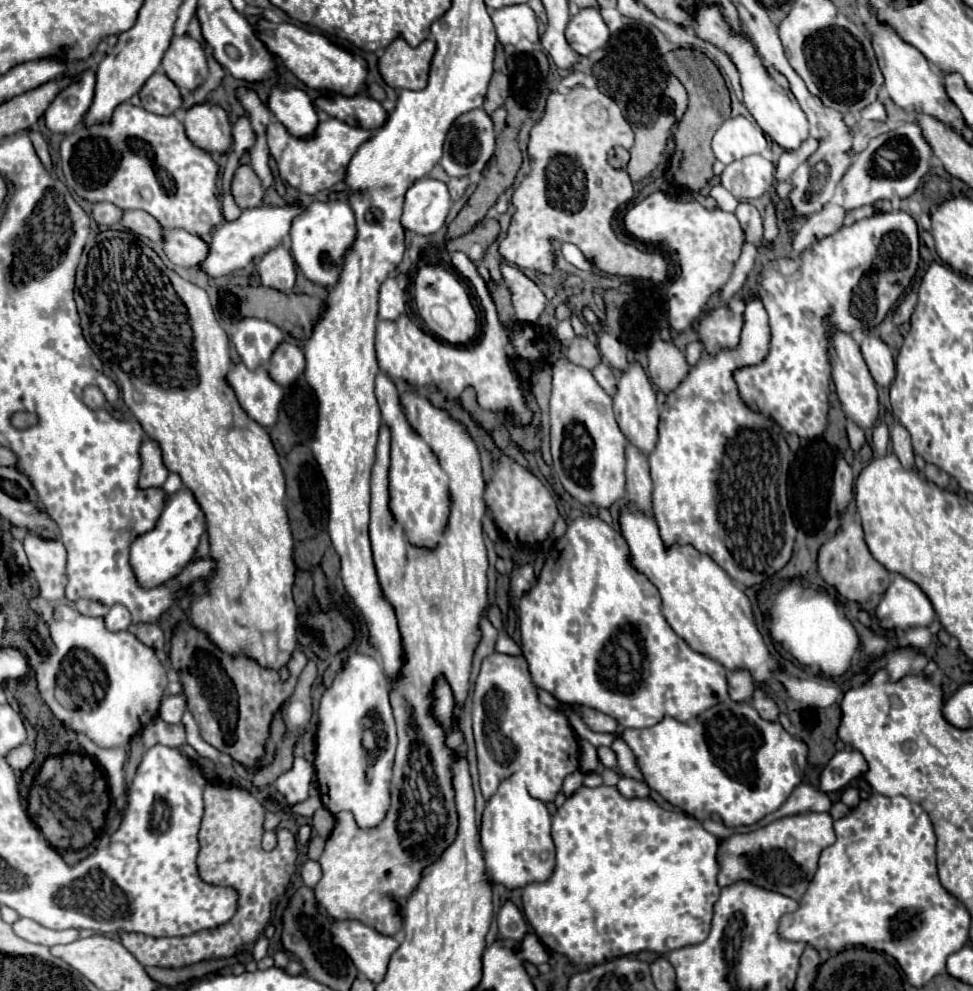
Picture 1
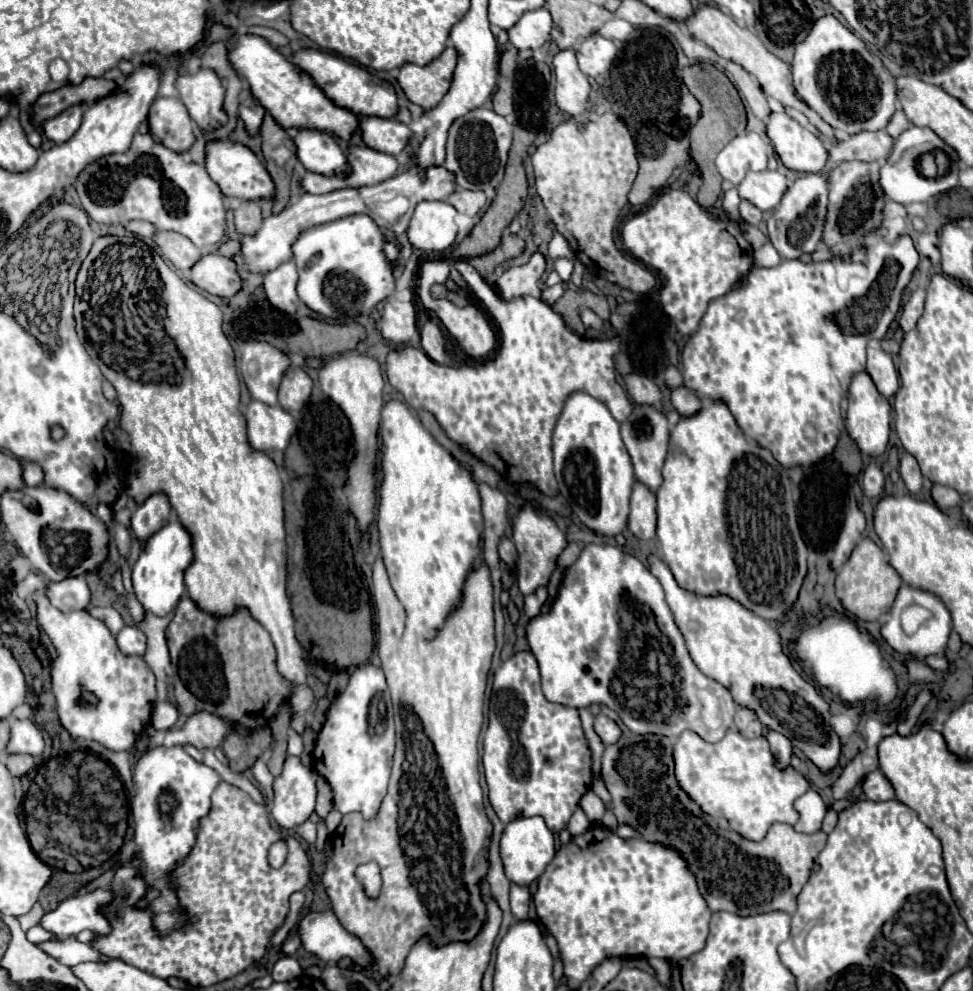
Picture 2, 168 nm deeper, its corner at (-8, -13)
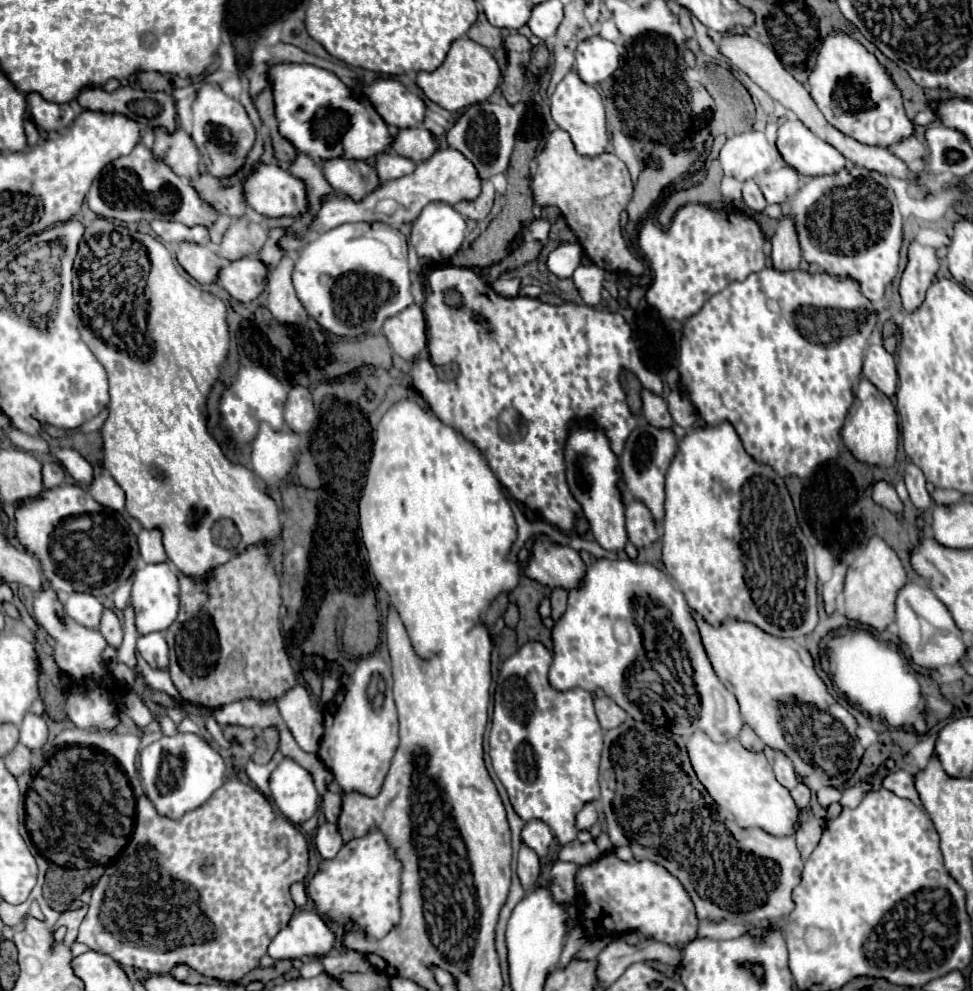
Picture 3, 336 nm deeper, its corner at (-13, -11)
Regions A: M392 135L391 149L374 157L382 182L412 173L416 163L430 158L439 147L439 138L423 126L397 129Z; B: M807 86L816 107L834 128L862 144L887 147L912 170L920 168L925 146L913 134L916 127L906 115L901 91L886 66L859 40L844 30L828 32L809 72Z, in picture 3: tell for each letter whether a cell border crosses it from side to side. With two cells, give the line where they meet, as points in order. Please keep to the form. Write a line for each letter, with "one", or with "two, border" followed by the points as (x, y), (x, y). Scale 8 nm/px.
A: two, border (390, 150), (409, 157), (415, 163)
B: two, border (913, 134), (902, 137), (886, 146)

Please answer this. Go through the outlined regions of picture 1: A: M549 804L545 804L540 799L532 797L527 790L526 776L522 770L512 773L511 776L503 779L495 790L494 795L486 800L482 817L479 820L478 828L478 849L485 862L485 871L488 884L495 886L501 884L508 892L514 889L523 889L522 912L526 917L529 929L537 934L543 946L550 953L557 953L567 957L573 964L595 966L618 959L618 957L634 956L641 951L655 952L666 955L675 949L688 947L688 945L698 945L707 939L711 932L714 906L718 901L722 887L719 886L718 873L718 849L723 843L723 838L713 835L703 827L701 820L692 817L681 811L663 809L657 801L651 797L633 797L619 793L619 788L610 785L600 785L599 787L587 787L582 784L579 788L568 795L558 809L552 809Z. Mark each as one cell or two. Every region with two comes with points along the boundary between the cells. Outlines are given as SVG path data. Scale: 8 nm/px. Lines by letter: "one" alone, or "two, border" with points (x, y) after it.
A: two, border (553, 813), (550, 835), (554, 844), (554, 870), (546, 881), (531, 882), (521, 888)

